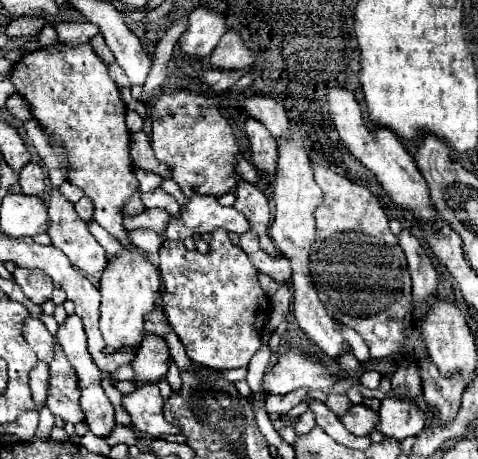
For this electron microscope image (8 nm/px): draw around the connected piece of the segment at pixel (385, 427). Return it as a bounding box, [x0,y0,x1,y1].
[378,398,426,440]

